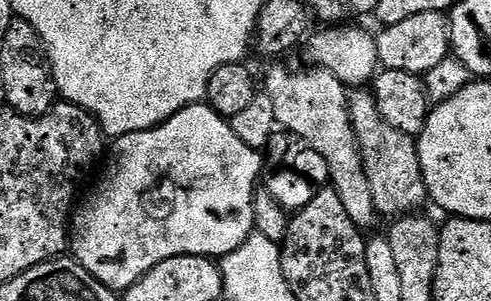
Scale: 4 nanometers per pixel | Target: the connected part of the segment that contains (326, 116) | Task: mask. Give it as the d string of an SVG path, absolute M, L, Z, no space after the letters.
M276 66L268 74L263 89L274 104L277 127L287 133L296 134L328 165L331 189L338 192L338 198L346 207L350 220L362 232L372 232L378 221L374 192L370 192L370 180L366 178L364 157L356 143L356 133L350 120L348 100L349 87L333 76L330 71L307 68L308 70L287 70Z

